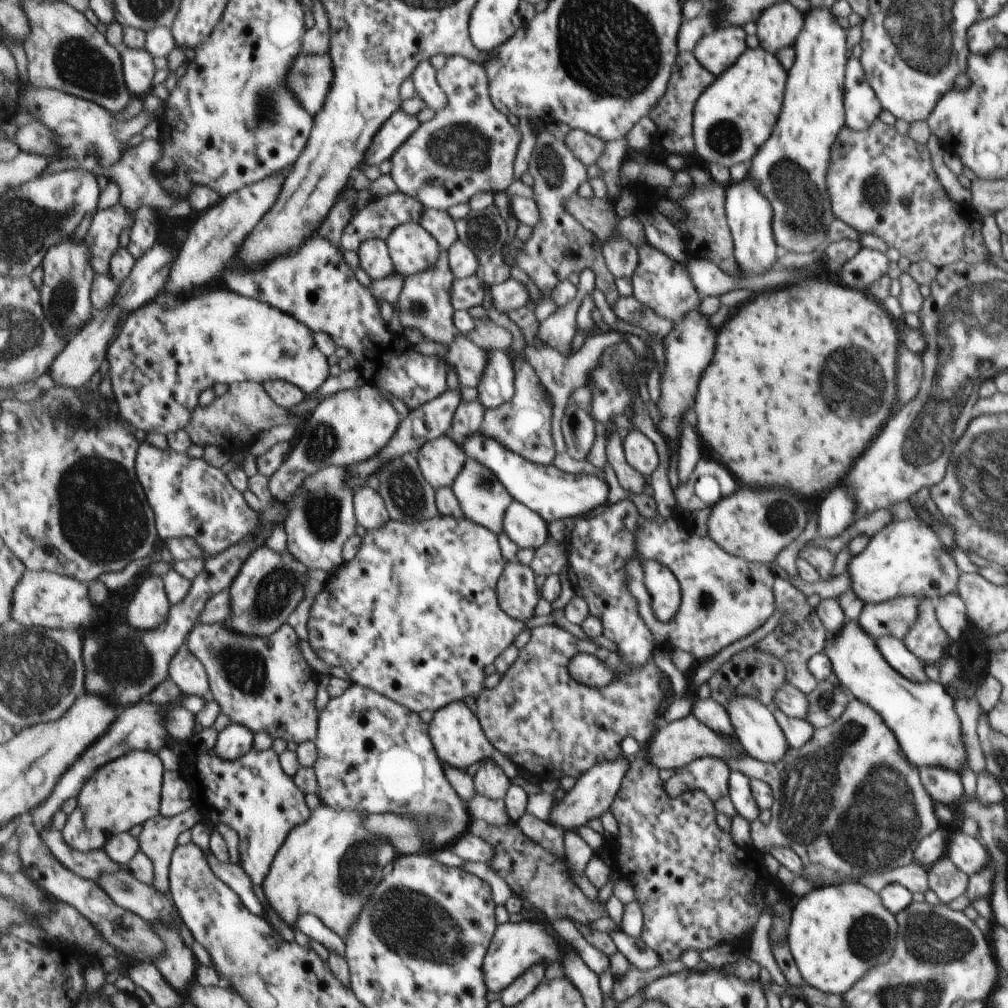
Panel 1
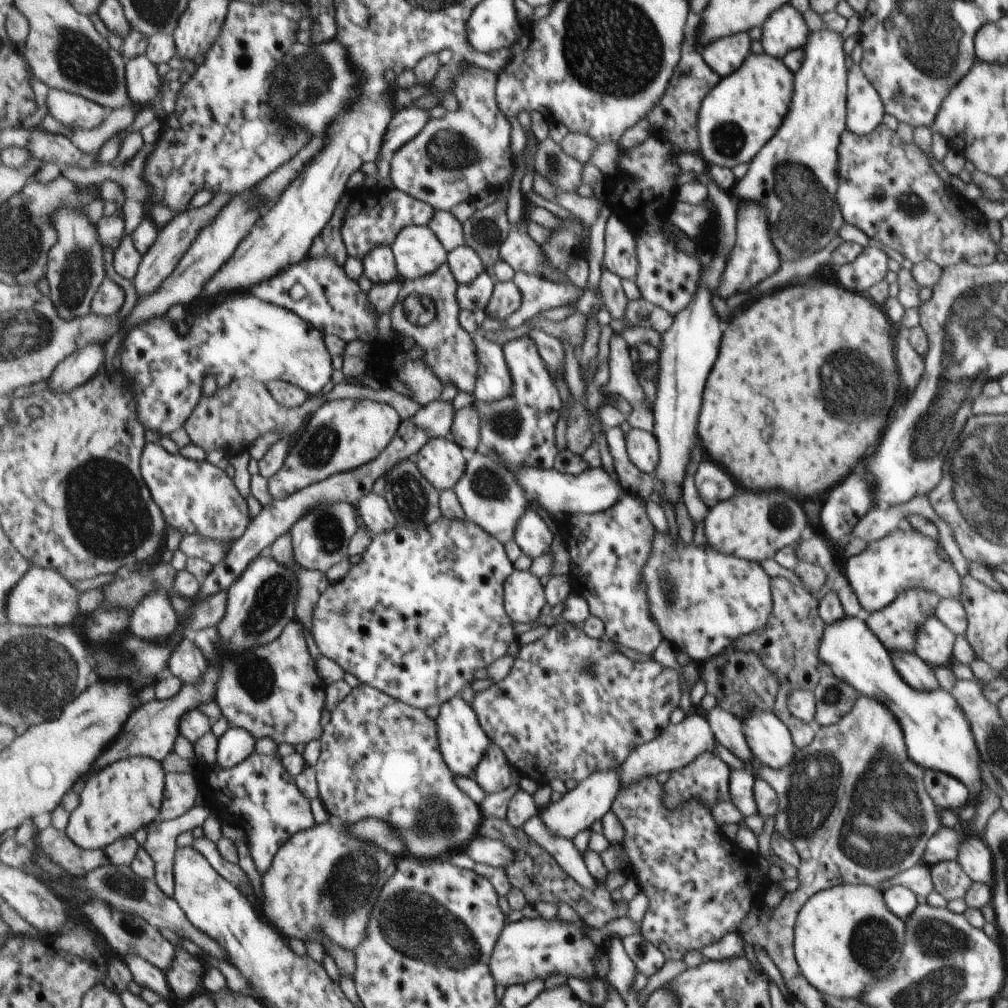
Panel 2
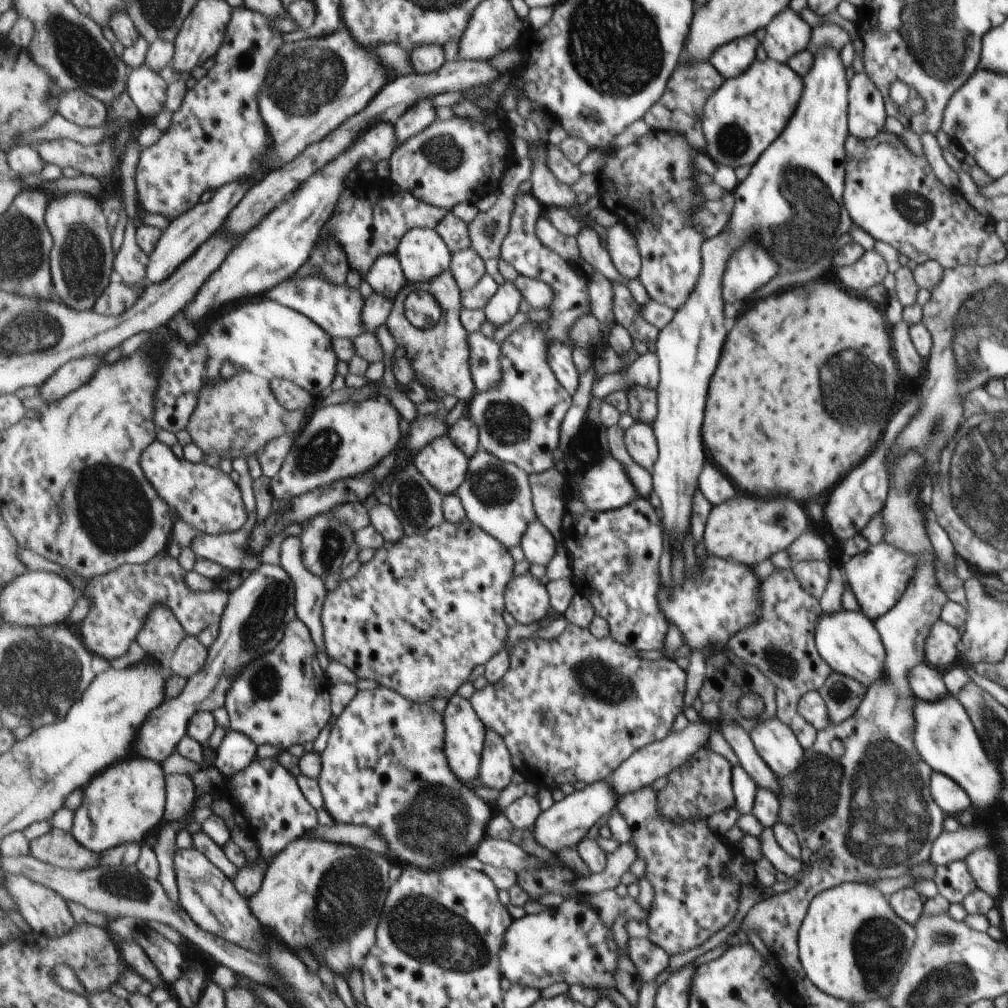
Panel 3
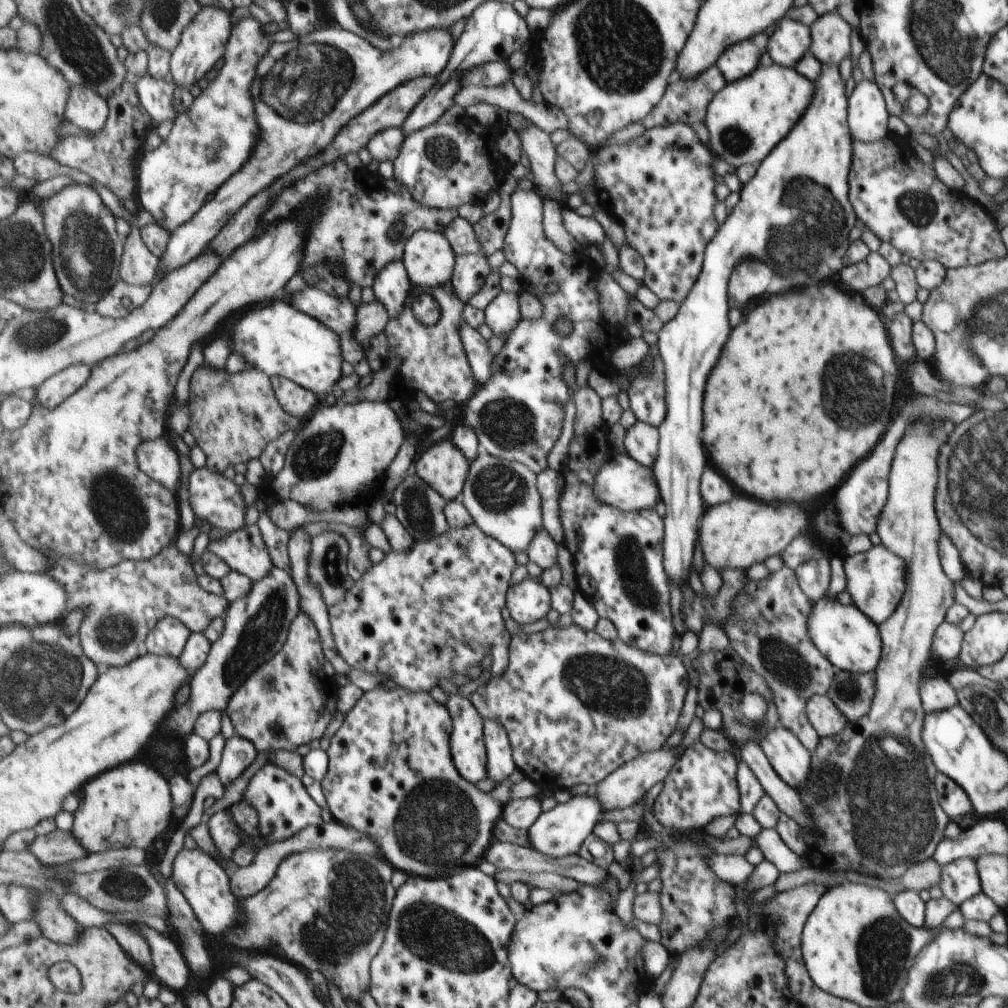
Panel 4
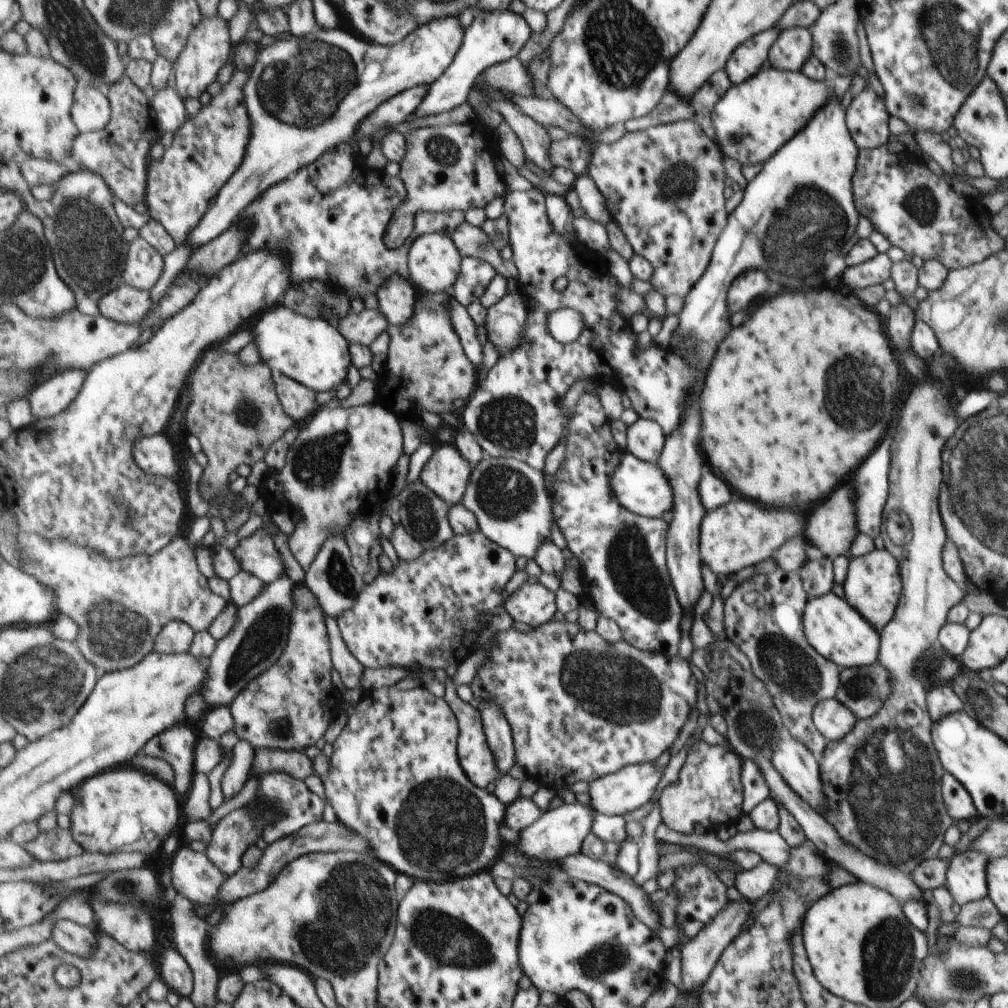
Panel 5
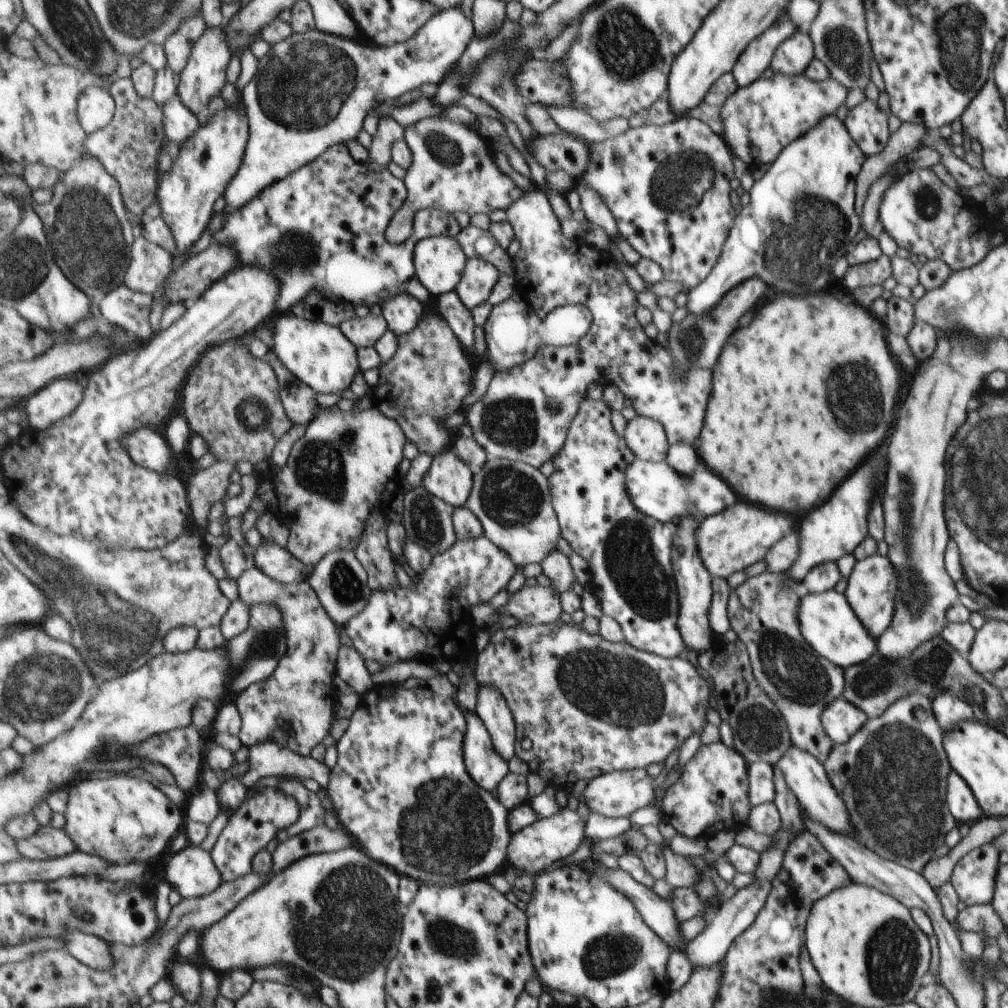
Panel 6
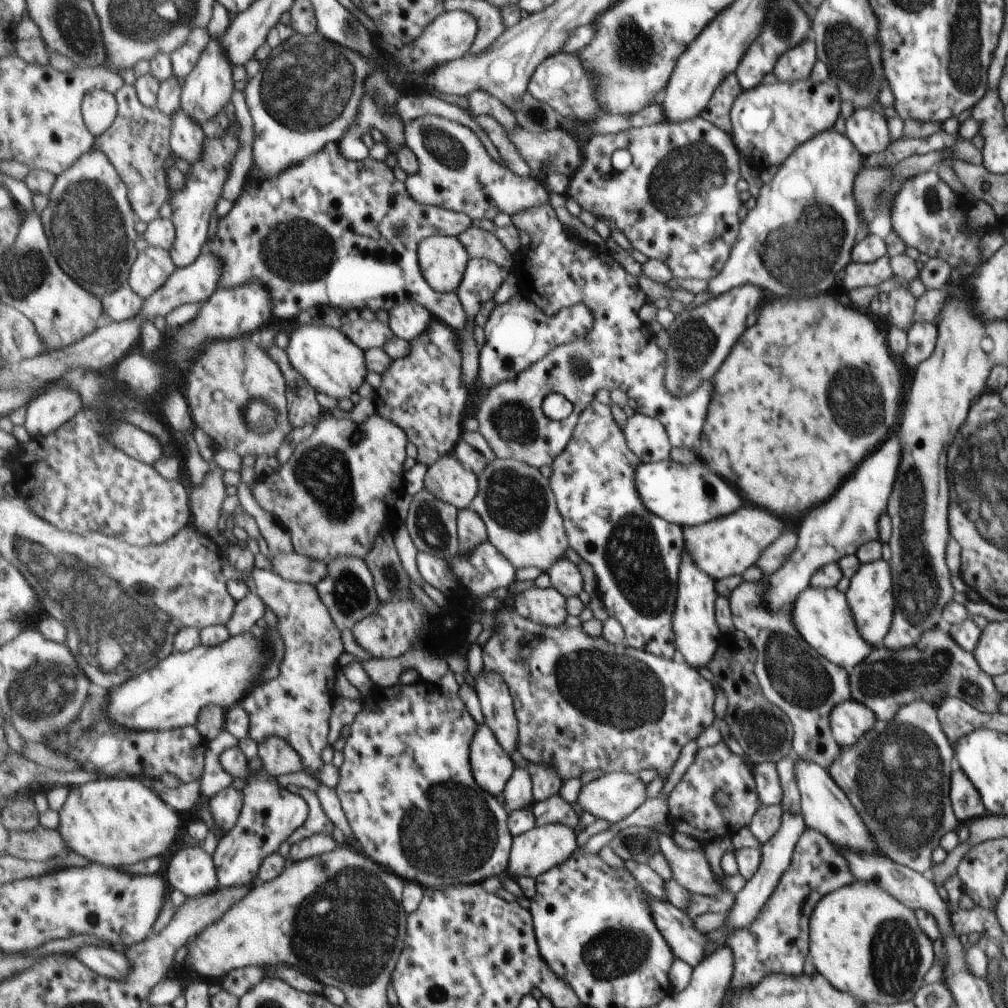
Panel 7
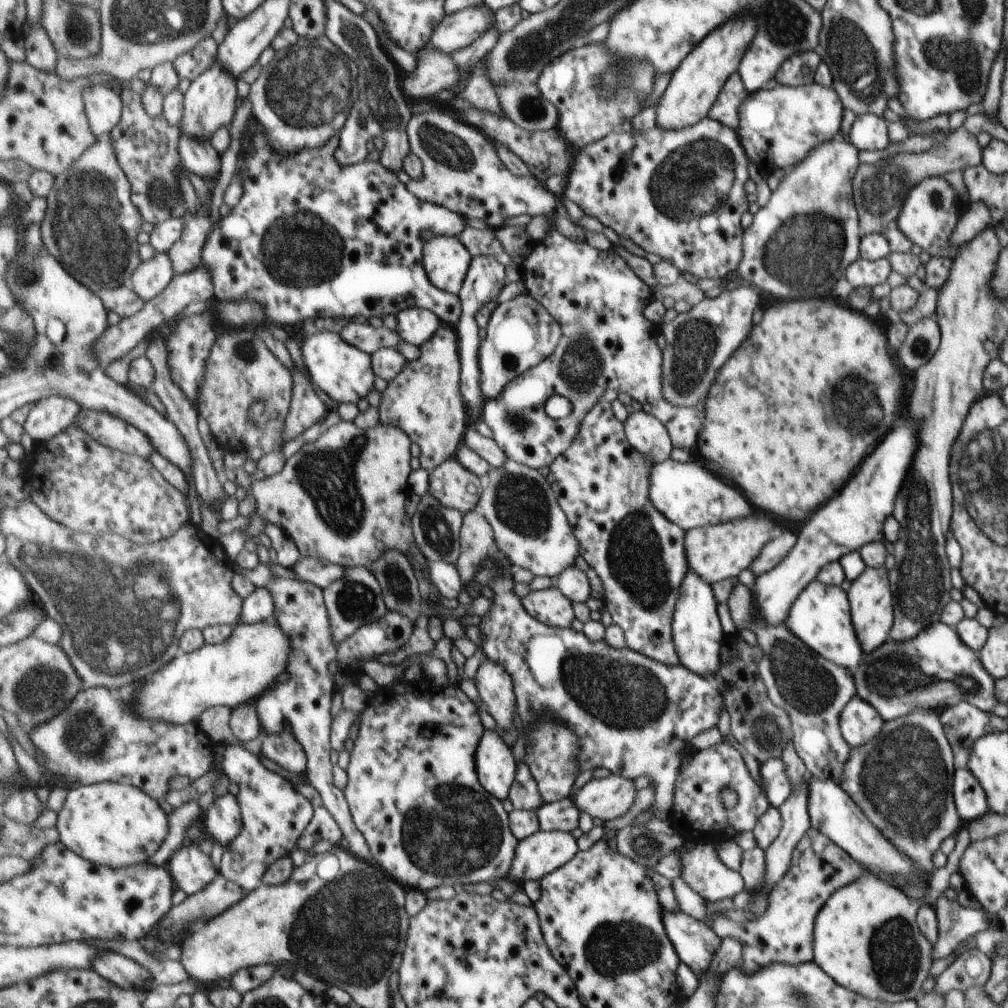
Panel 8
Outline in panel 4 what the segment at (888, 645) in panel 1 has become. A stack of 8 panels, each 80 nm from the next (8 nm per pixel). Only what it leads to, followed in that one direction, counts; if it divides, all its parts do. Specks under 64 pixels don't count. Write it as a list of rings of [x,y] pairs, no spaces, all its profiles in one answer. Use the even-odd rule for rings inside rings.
[[[926,671],[919,690],[923,709],[928,713],[950,709],[958,704],[957,692],[944,675]]]

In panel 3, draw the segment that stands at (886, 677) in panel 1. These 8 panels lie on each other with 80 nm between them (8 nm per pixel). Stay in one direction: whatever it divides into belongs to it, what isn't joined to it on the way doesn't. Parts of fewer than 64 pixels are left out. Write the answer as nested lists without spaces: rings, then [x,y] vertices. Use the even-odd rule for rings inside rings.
[[[841,608],[829,614],[823,613],[815,624],[814,645],[833,672],[847,675],[859,681],[860,685],[868,687],[885,677],[885,646],[874,623],[860,610],[854,612]],[[945,694],[932,703],[914,701],[914,745],[919,756],[935,773],[948,776],[969,797],[971,809],[987,810],[999,803],[1004,785],[1001,768],[991,760],[981,736],[974,729],[969,715],[955,696]]]

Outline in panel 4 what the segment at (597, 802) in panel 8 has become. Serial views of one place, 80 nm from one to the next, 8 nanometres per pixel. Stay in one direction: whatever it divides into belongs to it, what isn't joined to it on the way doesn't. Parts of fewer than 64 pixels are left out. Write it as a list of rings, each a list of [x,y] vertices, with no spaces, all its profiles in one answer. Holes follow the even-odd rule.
[[[661,746],[656,751],[647,751],[645,754],[634,758],[633,761],[626,762],[619,769],[615,769],[605,781],[601,781],[597,786],[592,788],[593,794],[598,797],[604,811],[617,810],[617,808],[629,808],[635,803],[639,803],[645,796],[645,792],[657,784],[663,782],[669,776],[670,770],[677,763],[675,761],[673,750],[662,750]]]

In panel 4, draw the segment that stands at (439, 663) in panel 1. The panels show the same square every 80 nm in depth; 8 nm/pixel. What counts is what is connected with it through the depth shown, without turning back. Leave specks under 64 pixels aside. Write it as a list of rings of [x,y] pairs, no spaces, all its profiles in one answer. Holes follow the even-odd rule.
[[[476,524],[469,525],[462,529],[449,529],[449,532],[442,534],[430,541],[416,542],[412,549],[406,553],[395,553],[389,550],[385,558],[376,565],[373,565],[363,578],[360,578],[353,588],[347,593],[346,600],[329,607],[334,637],[341,656],[344,656],[352,668],[364,670],[365,672],[382,672],[397,686],[409,689],[410,691],[429,691],[433,686],[438,686],[441,678],[449,680],[453,672],[463,675],[467,668],[483,662],[483,658],[490,653],[491,647],[498,640],[506,636],[505,620],[503,620],[503,608],[505,608],[505,596],[512,587],[514,570],[518,568],[515,560],[515,552],[500,543],[496,538],[485,534]]]

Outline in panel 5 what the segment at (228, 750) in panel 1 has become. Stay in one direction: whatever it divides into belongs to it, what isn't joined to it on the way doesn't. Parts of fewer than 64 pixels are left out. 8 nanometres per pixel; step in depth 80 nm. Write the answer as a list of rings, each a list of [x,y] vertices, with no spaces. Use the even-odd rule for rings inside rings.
[[[240,740],[228,753],[231,753],[232,758],[221,779],[225,799],[237,796],[247,784],[247,780],[251,777],[256,750],[250,742]]]

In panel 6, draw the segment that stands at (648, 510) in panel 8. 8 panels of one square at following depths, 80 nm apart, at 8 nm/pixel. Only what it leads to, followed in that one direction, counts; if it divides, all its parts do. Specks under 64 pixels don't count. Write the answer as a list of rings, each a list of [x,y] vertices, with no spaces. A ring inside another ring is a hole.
[[[585,398],[581,402],[581,408],[579,413],[575,416],[574,422],[571,424],[569,435],[566,441],[566,445],[561,450],[561,453],[554,459],[554,473],[549,477],[550,488],[552,494],[552,503],[555,508],[555,512],[558,514],[559,524],[562,526],[562,537],[567,541],[572,550],[579,556],[583,557],[588,564],[588,572],[590,574],[590,591],[598,599],[602,608],[603,615],[615,620],[620,627],[624,642],[629,646],[639,651],[645,651],[666,658],[673,658],[677,656],[681,650],[683,650],[683,644],[681,644],[681,638],[679,638],[679,632],[677,632],[677,596],[675,596],[675,582],[673,579],[673,572],[671,572],[671,544],[673,544],[673,538],[675,538],[676,525],[671,522],[660,522],[653,518],[647,517],[645,514],[641,514],[629,500],[627,492],[625,492],[625,476],[623,476],[623,470],[627,469],[627,461],[633,460],[633,454],[626,446],[624,439],[615,432],[611,427],[611,408],[607,406],[602,398]]]

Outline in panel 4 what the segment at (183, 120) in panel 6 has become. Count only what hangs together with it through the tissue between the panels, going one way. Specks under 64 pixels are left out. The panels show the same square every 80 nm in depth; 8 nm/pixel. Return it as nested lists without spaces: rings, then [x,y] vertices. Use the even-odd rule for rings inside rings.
[[[147,74],[140,79],[135,79],[141,104],[148,110],[155,122],[175,122],[178,117],[175,108],[175,88],[177,84],[172,80],[159,80]]]

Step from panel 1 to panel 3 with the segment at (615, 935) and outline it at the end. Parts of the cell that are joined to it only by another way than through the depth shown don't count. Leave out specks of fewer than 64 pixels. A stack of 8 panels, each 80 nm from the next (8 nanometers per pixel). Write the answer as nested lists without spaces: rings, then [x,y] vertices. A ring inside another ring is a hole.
[[[629,937],[626,952],[643,983],[653,981],[667,968],[668,954],[649,939]]]

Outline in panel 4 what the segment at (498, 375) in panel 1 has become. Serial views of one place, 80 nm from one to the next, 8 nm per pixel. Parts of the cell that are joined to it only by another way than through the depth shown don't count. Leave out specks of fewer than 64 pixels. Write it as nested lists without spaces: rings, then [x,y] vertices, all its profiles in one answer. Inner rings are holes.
[[[465,319],[462,322],[461,333],[474,375],[480,380],[481,385],[485,385],[492,377],[492,366],[495,358],[488,340],[485,340],[479,334],[479,330],[471,326]]]

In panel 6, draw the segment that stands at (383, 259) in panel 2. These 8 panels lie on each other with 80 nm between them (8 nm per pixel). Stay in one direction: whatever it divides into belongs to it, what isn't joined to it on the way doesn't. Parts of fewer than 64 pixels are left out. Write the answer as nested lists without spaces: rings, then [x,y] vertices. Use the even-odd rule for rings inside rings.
[[[397,294],[389,302],[385,302],[382,307],[382,315],[387,320],[388,329],[395,336],[403,336],[413,332],[419,322],[423,320],[426,307],[415,296],[407,294]]]

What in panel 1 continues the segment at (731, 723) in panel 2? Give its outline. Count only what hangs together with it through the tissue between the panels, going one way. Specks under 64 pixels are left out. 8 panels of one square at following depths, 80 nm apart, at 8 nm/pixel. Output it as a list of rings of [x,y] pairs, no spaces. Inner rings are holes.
[[[698,699],[692,705],[690,713],[706,724],[710,729],[721,736],[737,740],[734,735],[733,725],[730,724],[730,716],[727,711],[718,705],[713,699]]]

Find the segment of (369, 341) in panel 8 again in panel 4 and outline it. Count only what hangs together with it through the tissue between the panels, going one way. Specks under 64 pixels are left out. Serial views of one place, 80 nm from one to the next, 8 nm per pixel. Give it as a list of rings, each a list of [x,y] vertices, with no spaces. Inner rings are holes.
[[[375,299],[372,303],[362,303],[358,308],[353,334],[350,336],[355,337],[359,342],[369,341],[377,334],[385,332],[391,319],[381,301]]]

